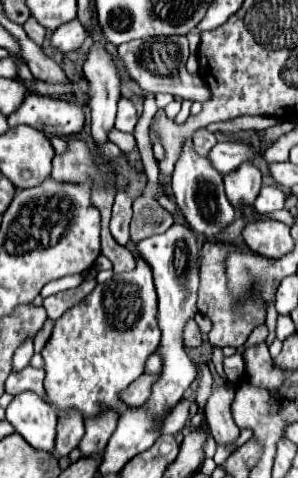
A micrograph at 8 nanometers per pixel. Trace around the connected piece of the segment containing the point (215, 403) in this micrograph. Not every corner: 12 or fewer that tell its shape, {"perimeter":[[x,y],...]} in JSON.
{"perimeter":[[225,386],[213,388],[205,406],[205,422],[221,446],[239,438],[231,418]]}

